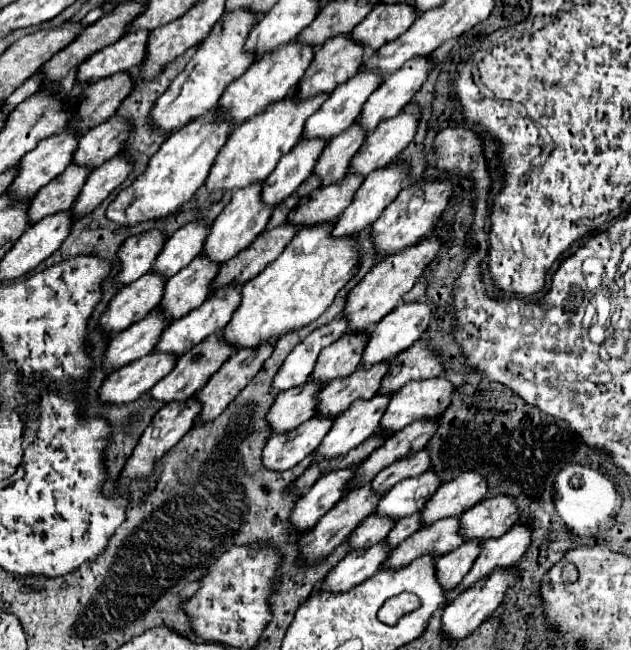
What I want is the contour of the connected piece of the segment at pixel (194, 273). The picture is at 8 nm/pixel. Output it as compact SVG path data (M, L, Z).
M203 256L193 258L189 266L185 266L181 272L167 280L165 294L161 300L163 312L171 320L177 320L189 314L193 308L201 306L209 296L219 268L221 266L211 264L211 260L203 260Z

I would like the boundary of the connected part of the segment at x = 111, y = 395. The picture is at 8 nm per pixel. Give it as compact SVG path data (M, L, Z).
M149 354L131 364L125 364L107 376L99 396L103 402L109 400L113 404L133 402L145 394L147 388L151 390L161 378L165 378L173 370L175 362L177 358L171 360L171 356Z

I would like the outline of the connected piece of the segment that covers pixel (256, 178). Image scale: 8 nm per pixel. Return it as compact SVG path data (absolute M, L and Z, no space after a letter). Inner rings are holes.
M285 96L281 104L271 104L271 108L263 112L263 116L253 116L251 120L247 120L247 124L239 124L239 128L231 132L227 144L221 148L209 172L209 178L205 182L207 190L235 190L245 188L253 182L263 182L263 178L267 178L275 170L279 158L299 142L303 124L311 114L319 110L319 104L323 104L323 100L327 100L327 96L313 96L311 100L301 100L299 104L295 104L295 96Z

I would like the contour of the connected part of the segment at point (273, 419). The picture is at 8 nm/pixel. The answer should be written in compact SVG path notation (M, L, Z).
M307 380L299 388L279 392L275 404L267 414L267 422L273 432L287 432L315 416L315 392L323 388L321 382Z

